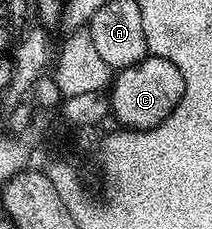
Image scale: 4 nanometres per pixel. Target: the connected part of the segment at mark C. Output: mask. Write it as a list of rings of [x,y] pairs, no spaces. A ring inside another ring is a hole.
[[[148,56],[113,75],[108,86],[113,121],[118,121],[117,125],[127,130],[150,130],[178,107],[183,92],[184,76],[180,76],[180,68],[160,56]]]

